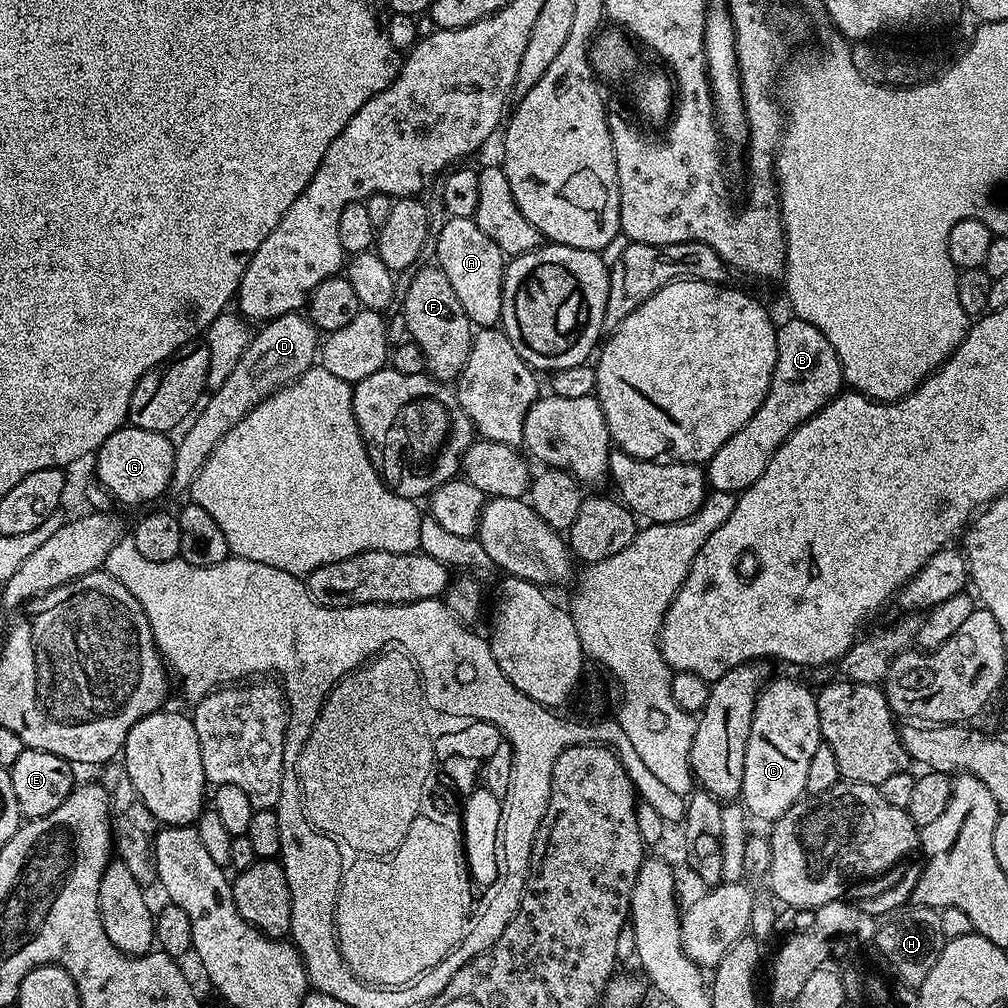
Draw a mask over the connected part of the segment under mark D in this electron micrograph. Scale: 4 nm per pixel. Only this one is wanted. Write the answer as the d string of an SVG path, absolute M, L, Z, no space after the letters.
M299 311L287 312L285 316L267 321L261 328L264 329L251 337L238 366L234 367L226 382L203 401L194 419L183 429L184 437L175 441L176 465L170 485L173 493L187 493L191 489L192 483L198 478L202 466L210 458L220 439L242 417L250 414L254 406L258 406L267 396L272 396L281 388L294 383L308 368L317 363L318 329L307 315Z

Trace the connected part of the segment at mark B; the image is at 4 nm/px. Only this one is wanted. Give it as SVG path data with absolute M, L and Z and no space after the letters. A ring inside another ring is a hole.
M788 318L776 329L776 365L772 375L772 387L766 394L764 404L758 406L754 418L711 456L706 462L706 479L717 492L742 493L766 470L770 458L786 442L786 438L802 422L822 410L842 391L840 359L826 342L826 334L810 322Z

